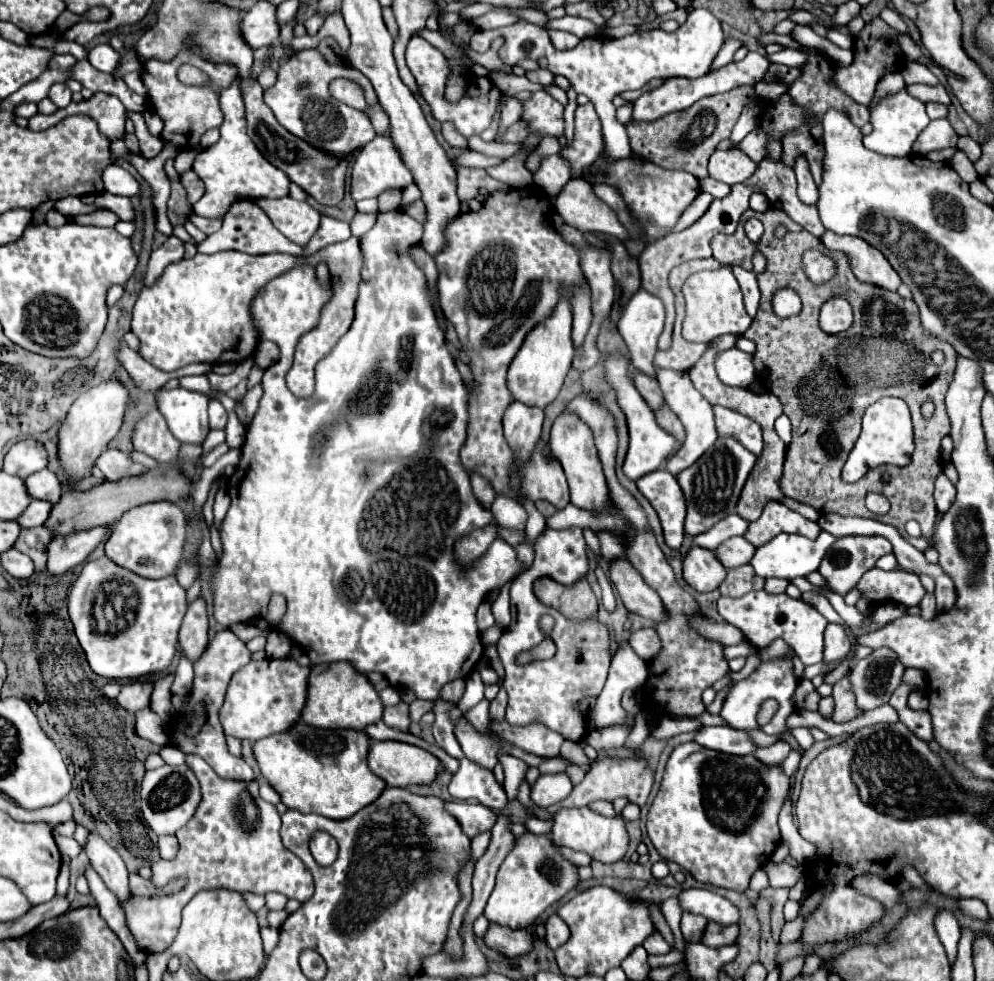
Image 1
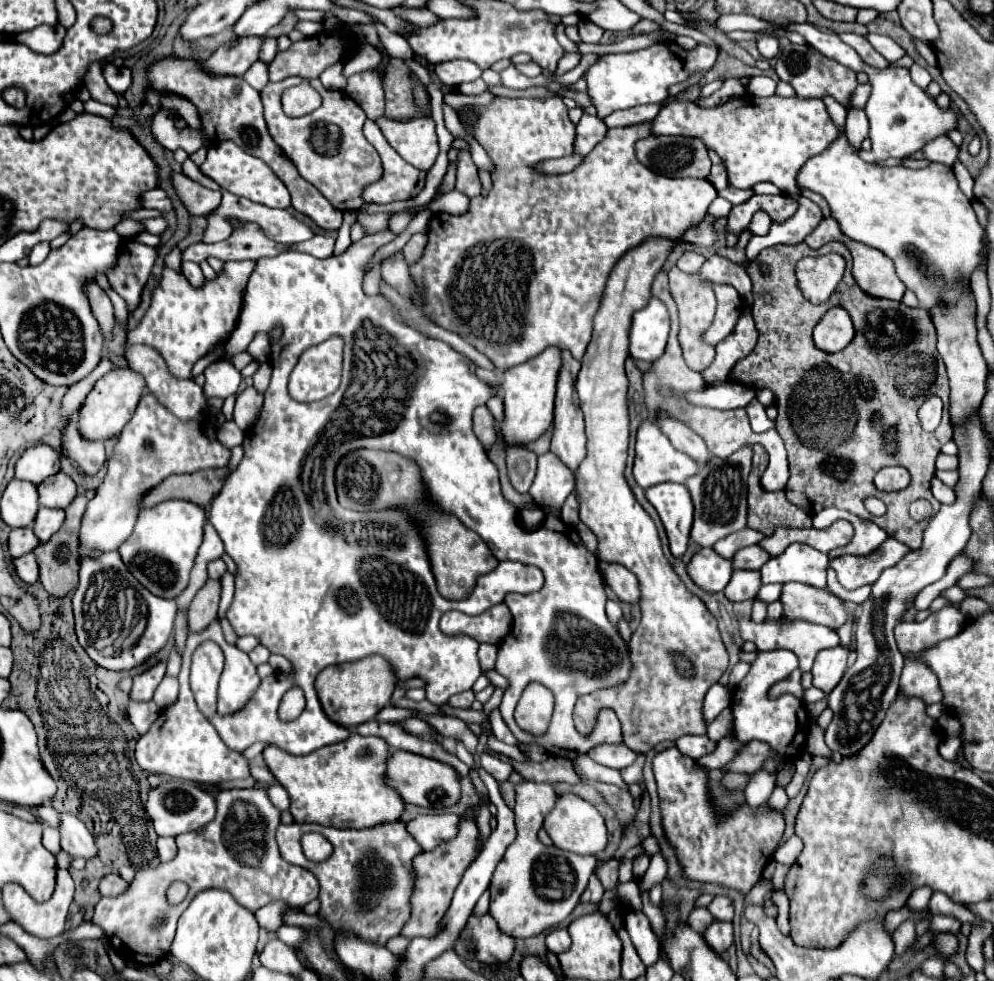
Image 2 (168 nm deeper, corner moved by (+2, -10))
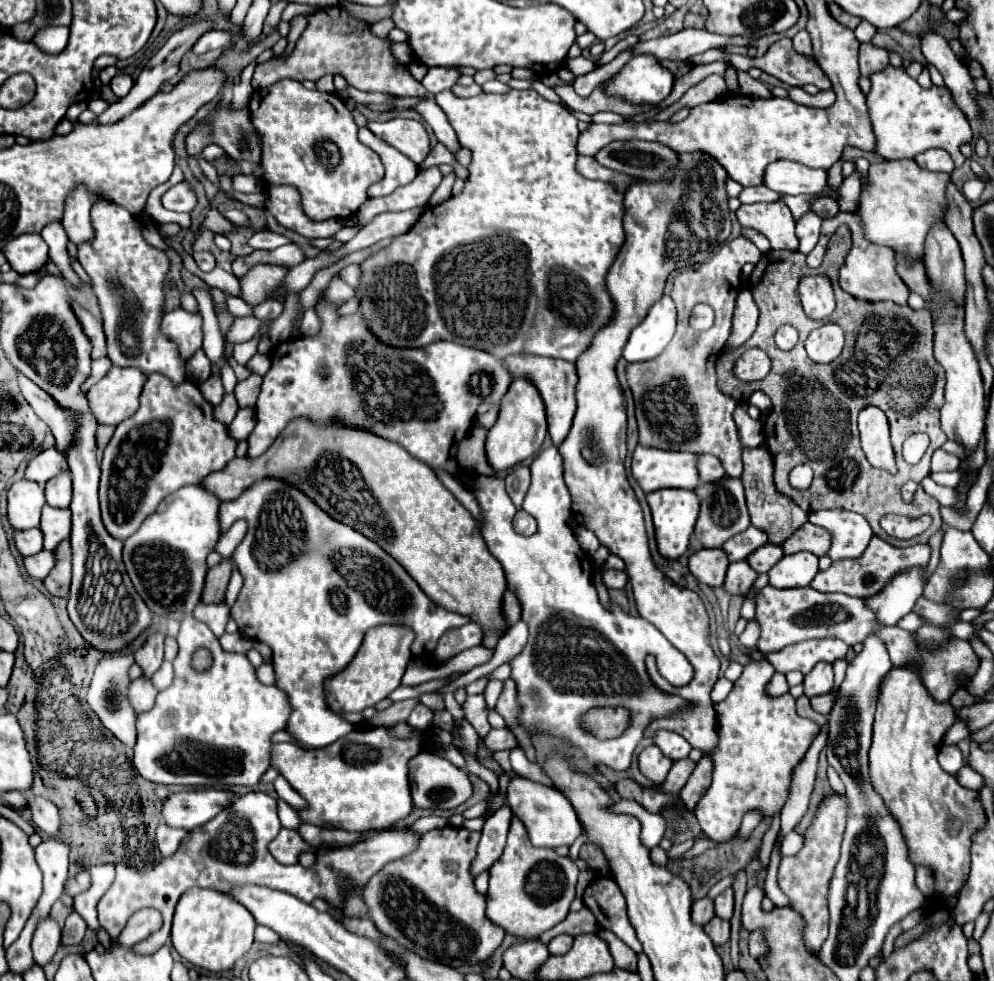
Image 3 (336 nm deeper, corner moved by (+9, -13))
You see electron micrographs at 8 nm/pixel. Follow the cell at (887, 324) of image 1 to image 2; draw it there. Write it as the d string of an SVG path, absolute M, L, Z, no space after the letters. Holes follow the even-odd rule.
M745 230L735 248L719 250L719 256L735 260L739 264L747 264L747 272L753 280L753 316L755 316L755 324L759 330L757 346L753 348L753 352L749 356L741 358L735 364L735 368L731 368L729 380L733 380L733 382L737 380L739 384L749 386L753 390L769 388L775 394L775 408L779 412L775 418L775 430L779 432L779 436L785 442L785 448L789 454L789 470L791 470L791 478L785 488L787 500L793 502L795 506L799 506L801 510L805 510L809 516L815 516L817 512L821 512L823 508L829 508L829 506L853 512L865 520L875 522L889 536L893 536L899 542L917 550L923 542L923 532L927 528L927 520L915 522L909 516L909 504L917 498L927 498L933 504L933 512L939 510L939 502L933 498L933 494L929 490L929 482L935 476L935 458L941 452L941 446L945 442L949 442L953 436L953 428L951 428L949 412L947 412L949 410L949 380L947 380L945 364L935 348L935 328L931 324L931 316L923 308L909 308L903 302L891 302L891 300L873 298L873 296L865 294L851 276L851 254L843 242L829 242L823 248L819 248L817 252L811 250L805 242L799 246L779 244L779 246L765 248L757 256L757 260L749 262L745 258L745 246L747 246L749 238L751 238L751 234ZM829 252L841 254L847 260L847 270L845 270L843 280L837 286L837 300L829 300L821 306L811 306L811 304L807 304L807 300L803 300L803 294L799 292L799 286L795 280L795 264L805 256L823 256ZM759 264L765 264L769 268L769 274L763 274ZM833 306L841 306L849 312L853 326L855 326L855 338L851 340L847 350L841 350L837 354L825 354L813 344L811 332L813 332L815 324L819 322L819 318ZM909 386L915 386L919 390L917 398L939 396L943 400L943 420L935 432L927 434L921 428L921 424L917 422L917 410L921 404L909 404ZM875 412L879 412L883 416L879 426L871 424L871 416ZM889 426L897 430L895 452L891 456L883 448L885 444L881 442L883 438L879 436L879 432L887 430ZM885 466L907 468L911 474L911 484L899 492L877 490L873 484L873 476ZM869 496L877 496L879 500L885 502L887 512L881 518L873 516L865 510L863 500Z

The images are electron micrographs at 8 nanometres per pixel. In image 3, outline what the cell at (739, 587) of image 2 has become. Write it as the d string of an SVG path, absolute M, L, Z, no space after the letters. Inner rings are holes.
M746 561L730 563L726 581L724 581L724 589L730 595L746 595L756 577L758 577L758 573L754 569L750 569L750 565Z

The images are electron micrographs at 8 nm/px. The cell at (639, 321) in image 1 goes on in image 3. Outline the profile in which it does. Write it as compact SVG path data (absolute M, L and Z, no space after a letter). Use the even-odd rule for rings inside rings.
M662 295L656 305L650 307L646 319L632 329L624 347L626 361L650 361L658 357L670 343L676 327L676 307L668 295Z

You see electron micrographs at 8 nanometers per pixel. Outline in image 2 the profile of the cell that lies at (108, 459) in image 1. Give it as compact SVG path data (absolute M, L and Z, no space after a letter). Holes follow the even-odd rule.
M79 410L73 412L67 428L65 428L65 444L63 452L67 458L75 460L89 476L99 470L99 462L105 462L105 448L103 442L97 440L85 440L77 428L79 422Z

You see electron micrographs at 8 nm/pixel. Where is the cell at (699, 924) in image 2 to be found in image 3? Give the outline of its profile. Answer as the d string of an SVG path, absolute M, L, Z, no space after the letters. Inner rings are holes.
M698 899L692 903L692 921L696 925L706 925L714 917L714 903L710 899Z

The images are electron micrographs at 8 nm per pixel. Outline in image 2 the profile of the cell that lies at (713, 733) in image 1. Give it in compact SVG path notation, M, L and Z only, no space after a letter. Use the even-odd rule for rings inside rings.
M681 736L675 740L675 746L681 754L697 760L709 752L715 750L715 742L711 742L707 736Z

